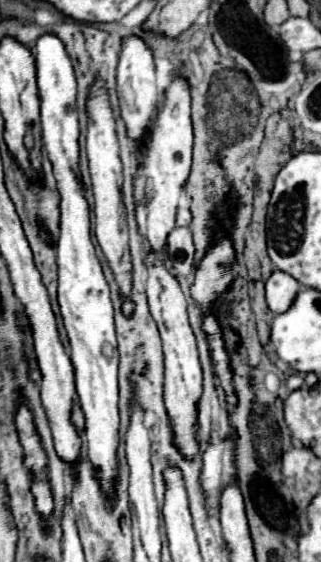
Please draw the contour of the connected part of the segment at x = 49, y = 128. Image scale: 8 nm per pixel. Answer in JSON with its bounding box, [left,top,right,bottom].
[35,34,119,490]

